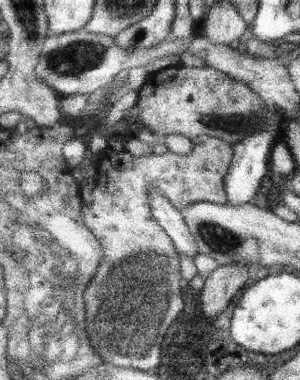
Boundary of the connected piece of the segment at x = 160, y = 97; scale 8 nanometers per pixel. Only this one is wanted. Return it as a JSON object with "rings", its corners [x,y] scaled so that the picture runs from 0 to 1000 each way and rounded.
{"rings":[[[593,168],[497,195],[483,221],[460,242],[457,279],[463,287],[460,318],[473,321],[483,337],[497,337],[517,358],[540,363],[567,353],[607,353],[650,368],[660,358],[690,355],[753,368],[773,382],[800,376],[803,368],[873,339],[883,329],[927,321],[930,311],[943,305],[927,284],[883,271],[823,221],[697,174],[613,179]]]}

